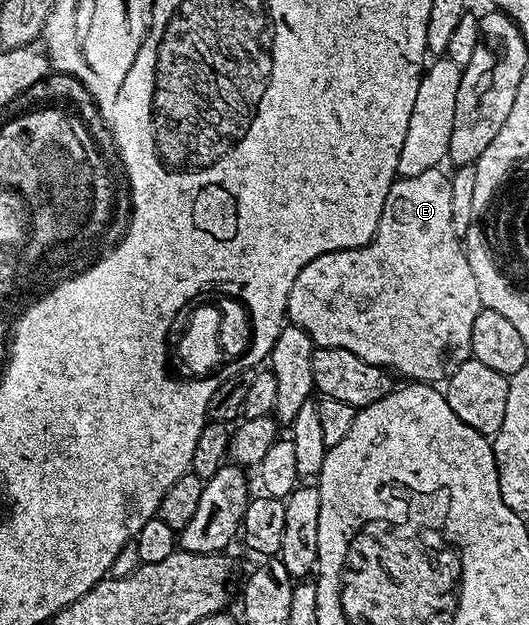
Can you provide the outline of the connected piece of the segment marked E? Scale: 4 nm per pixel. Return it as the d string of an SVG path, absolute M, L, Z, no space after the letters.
M442 167L430 168L416 176L399 176L389 190L389 198L385 198L385 210L381 210L381 222L375 231L375 237L360 248L341 248L338 252L321 254L313 258L297 274L293 282L293 290L287 295L286 319L296 324L314 344L321 348L340 348L357 354L357 358L365 358L373 366L386 368L392 374L407 376L411 382L443 382L452 376L457 366L464 364L471 356L471 335L473 334L473 318L477 318L480 310L479 287L477 278L473 278L473 270L467 261L467 253L461 243L461 237L453 230L453 186L451 176L443 173Z

